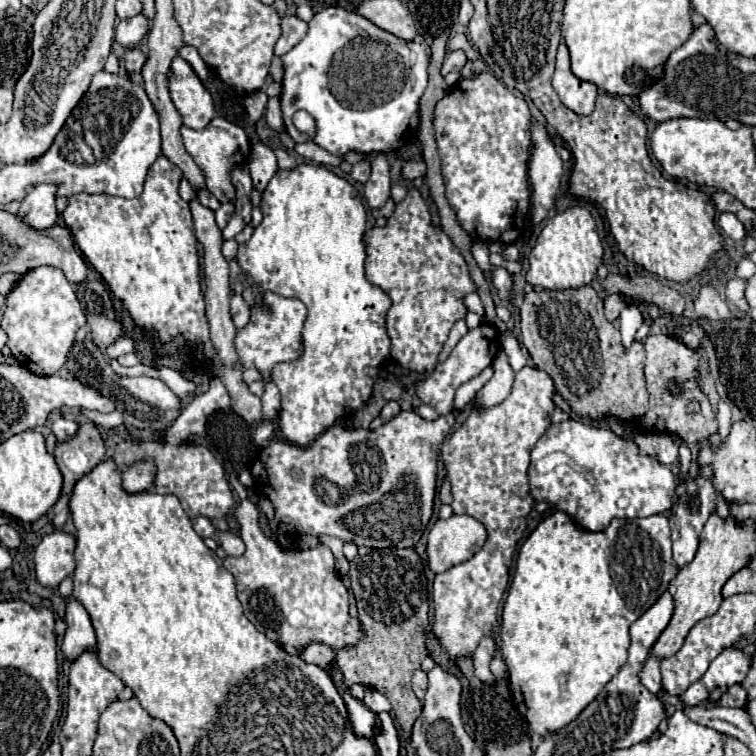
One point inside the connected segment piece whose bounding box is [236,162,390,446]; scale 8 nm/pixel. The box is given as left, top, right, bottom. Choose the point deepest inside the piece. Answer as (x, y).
(309, 246)

